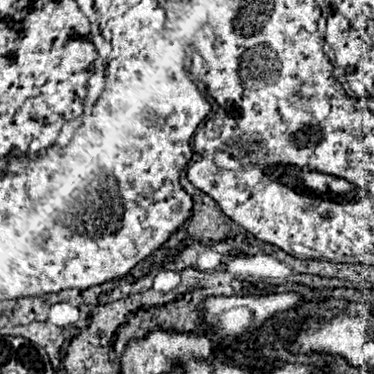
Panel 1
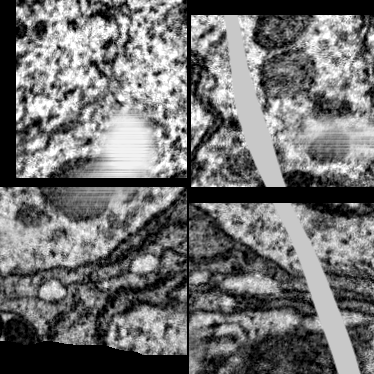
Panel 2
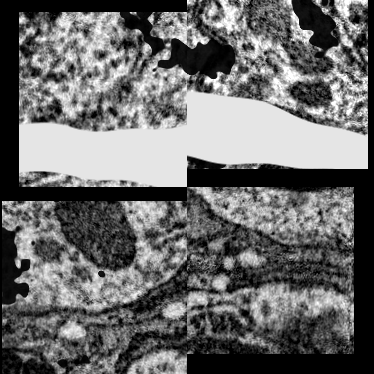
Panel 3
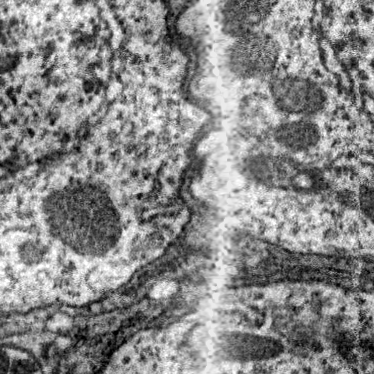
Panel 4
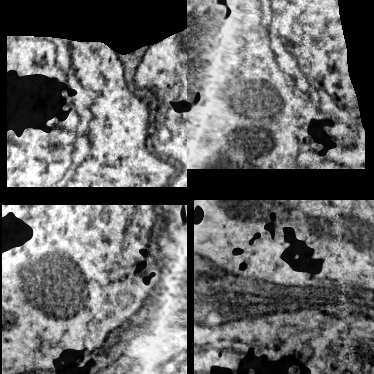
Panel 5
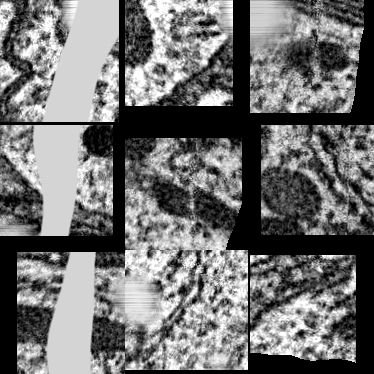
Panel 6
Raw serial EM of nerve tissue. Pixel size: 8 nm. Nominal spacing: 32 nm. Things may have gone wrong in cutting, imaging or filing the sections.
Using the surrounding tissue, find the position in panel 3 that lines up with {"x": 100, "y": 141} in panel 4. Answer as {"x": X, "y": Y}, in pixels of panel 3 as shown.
{"x": 137, "y": 105}

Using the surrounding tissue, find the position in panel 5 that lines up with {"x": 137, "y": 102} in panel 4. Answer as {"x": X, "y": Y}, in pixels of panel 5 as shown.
{"x": 102, "y": 161}

